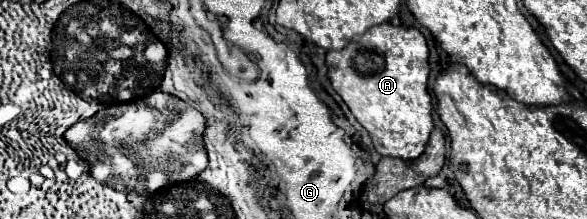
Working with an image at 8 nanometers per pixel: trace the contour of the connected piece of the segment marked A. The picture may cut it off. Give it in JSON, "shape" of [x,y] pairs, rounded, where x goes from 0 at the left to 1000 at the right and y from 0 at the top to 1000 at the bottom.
{"shape":[[[649,105],[598,178],[581,233],[557,242],[560,370],[601,534],[625,589],[652,717],[710,726],[738,598],[738,452],[731,434],[731,224],[707,123]]]}

